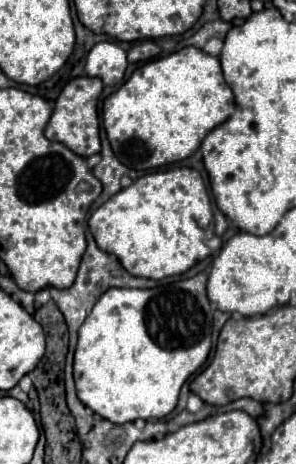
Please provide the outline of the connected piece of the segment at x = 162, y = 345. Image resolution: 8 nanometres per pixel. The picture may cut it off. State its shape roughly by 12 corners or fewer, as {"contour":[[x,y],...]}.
{"contour":[[206,274],[106,290],[78,330],[76,395],[162,418],[212,350]]}

